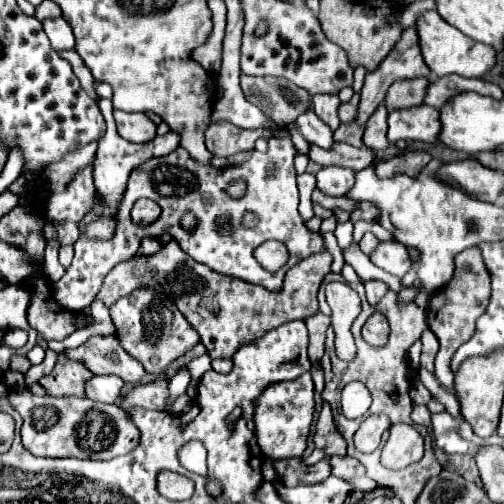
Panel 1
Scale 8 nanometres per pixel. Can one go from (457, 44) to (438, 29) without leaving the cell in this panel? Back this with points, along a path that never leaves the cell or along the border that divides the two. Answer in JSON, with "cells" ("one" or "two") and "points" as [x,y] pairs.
{"cells":"one","points":[[448,35]]}

